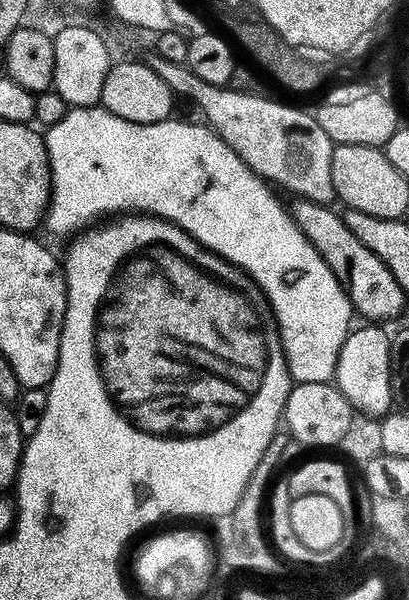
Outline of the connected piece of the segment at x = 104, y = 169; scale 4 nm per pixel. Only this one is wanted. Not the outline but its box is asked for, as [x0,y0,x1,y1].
[45,105,353,383]

